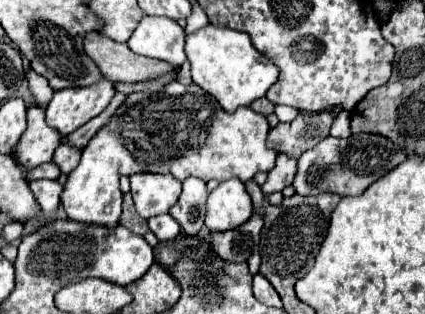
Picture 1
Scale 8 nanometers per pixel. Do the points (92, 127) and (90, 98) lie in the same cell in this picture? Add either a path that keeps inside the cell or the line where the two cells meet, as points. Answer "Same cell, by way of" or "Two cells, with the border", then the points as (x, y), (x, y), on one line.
Two cells, with the border (64, 138), (78, 130), (78, 128), (81, 128), (84, 124), (87, 124), (92, 118), (99, 116), (110, 105), (117, 91)

